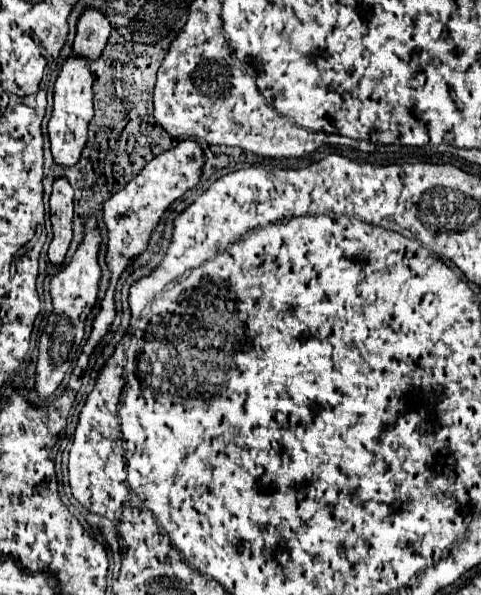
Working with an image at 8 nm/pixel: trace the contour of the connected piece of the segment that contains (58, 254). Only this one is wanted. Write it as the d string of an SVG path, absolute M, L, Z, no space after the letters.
M59 177L53 183L51 193L51 225L53 241L49 245L49 259L53 265L63 263L71 243L71 221L73 221L73 189L67 177Z

